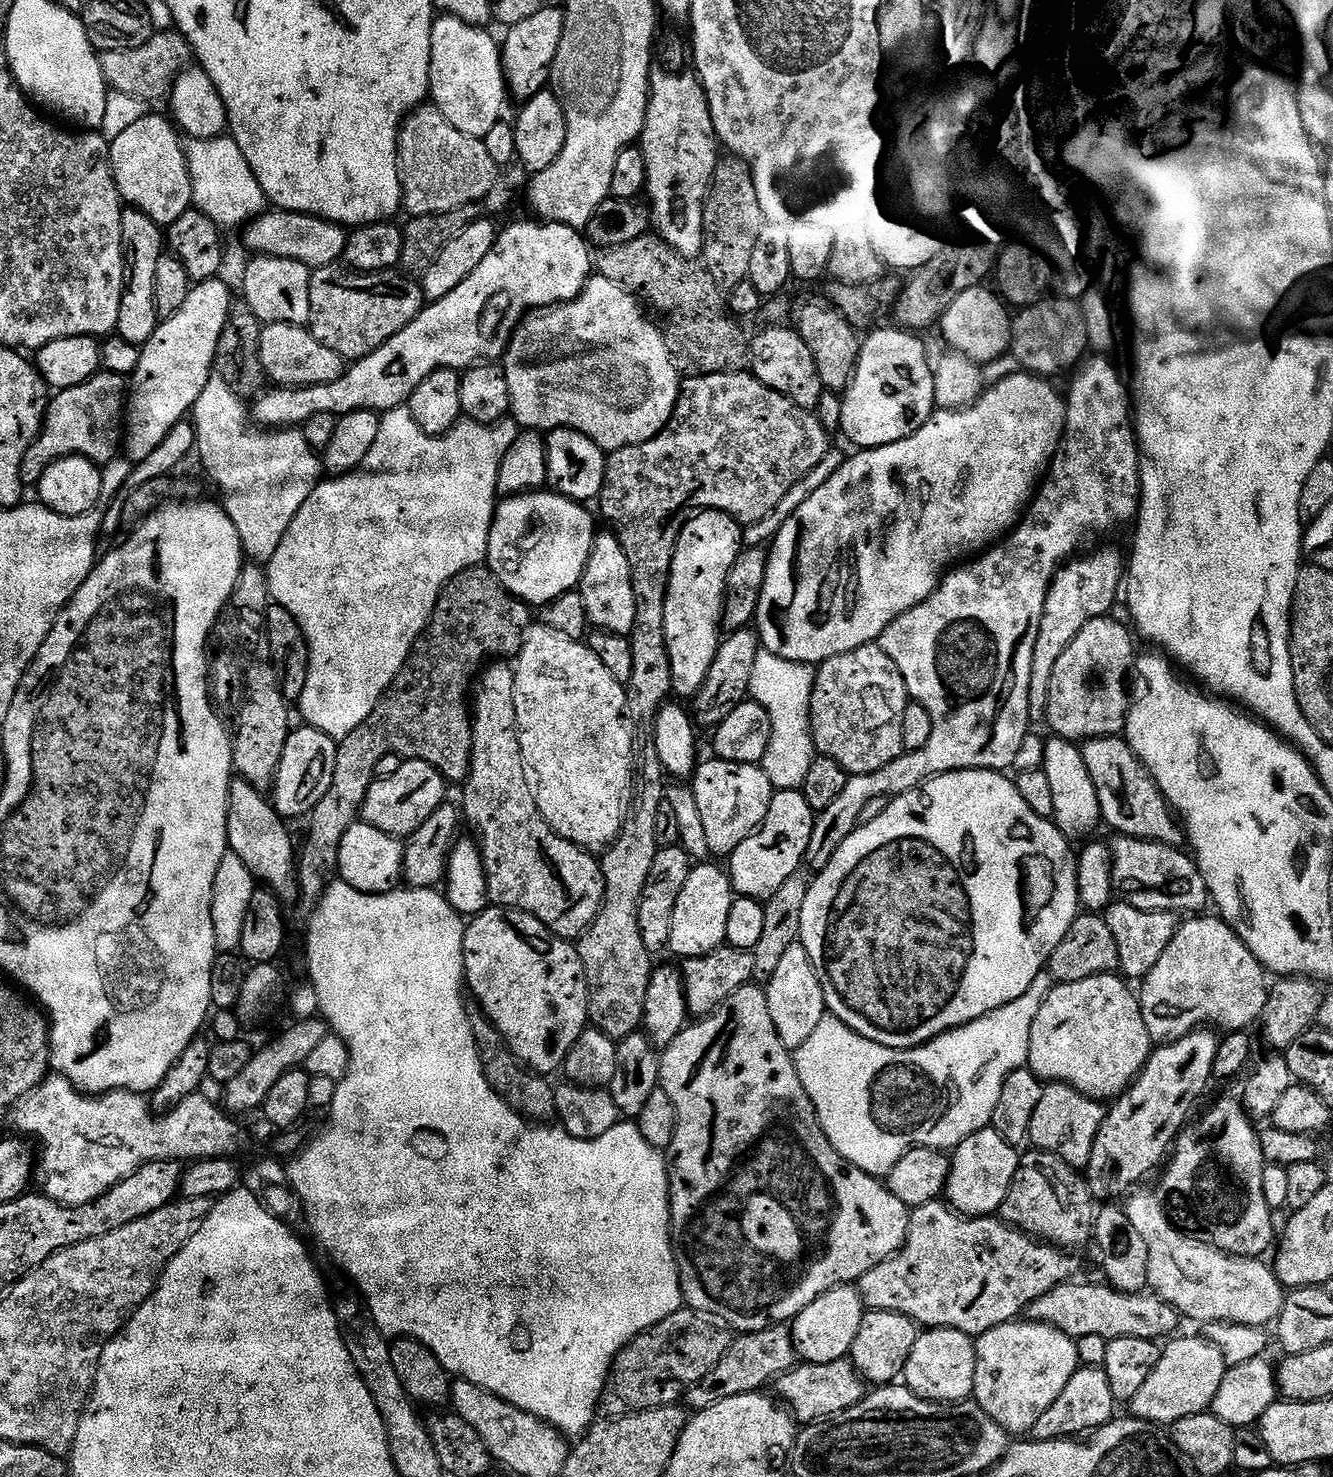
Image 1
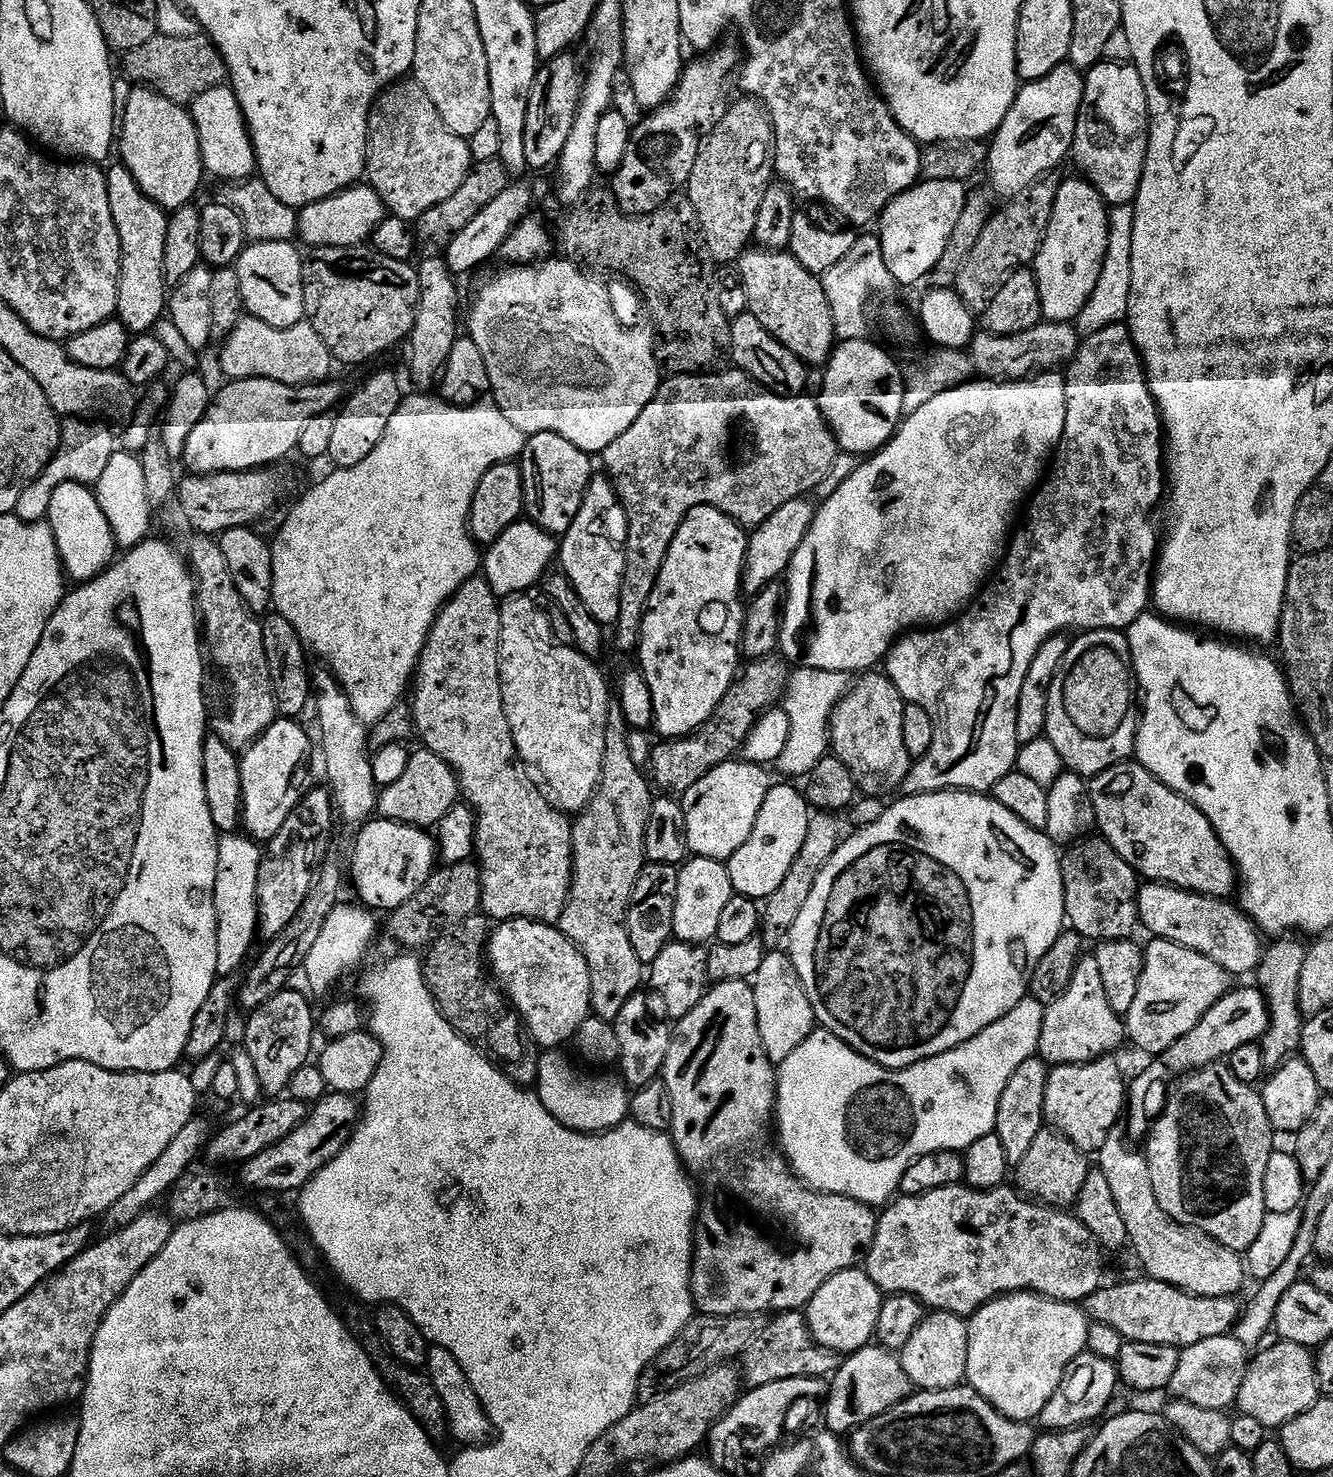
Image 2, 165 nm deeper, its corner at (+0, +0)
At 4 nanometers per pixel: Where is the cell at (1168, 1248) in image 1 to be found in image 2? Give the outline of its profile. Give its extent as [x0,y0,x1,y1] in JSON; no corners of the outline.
[1098,1130,1246,1298]

